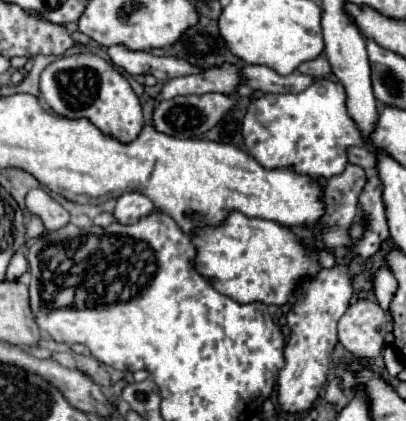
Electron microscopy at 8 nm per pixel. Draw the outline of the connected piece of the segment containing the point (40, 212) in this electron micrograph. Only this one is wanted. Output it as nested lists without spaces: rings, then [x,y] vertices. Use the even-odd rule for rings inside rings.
[[[43,188],[29,190],[25,204],[31,214],[35,214],[43,220],[47,230],[59,230],[59,228],[67,226],[71,220],[69,212],[59,202],[55,202]]]

